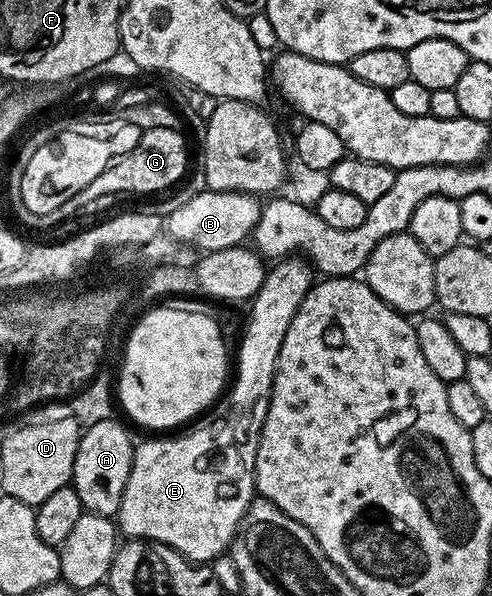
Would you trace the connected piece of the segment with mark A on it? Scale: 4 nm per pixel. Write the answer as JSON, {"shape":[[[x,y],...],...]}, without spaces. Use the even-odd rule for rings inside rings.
{"shape":[[[111,418],[88,426],[81,435],[78,454],[74,458],[71,487],[75,488],[84,512],[99,516],[117,515],[127,479],[130,478],[134,439],[122,425],[115,422]]]}

